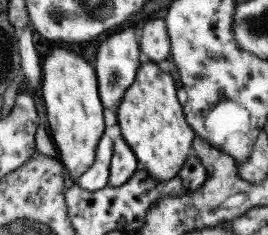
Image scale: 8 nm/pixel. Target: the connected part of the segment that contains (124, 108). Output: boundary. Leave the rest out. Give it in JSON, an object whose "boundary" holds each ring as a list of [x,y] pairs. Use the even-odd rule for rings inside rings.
{"boundary":[[[141,59],[134,81],[114,111],[121,138],[132,150],[138,167],[144,168],[148,177],[156,181],[176,177],[186,157],[194,156],[191,141],[196,135],[185,121],[177,96],[170,74],[160,70],[154,62]]]}

